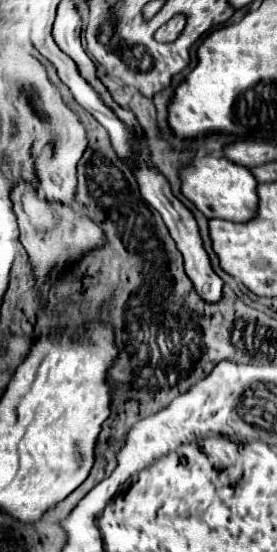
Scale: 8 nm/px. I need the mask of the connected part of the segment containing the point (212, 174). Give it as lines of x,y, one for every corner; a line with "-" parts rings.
202,157
194,159
190,167
182,171
182,193
208,217
226,219
232,223
246,223
256,217
258,211
258,181
250,169
240,167
226,157

